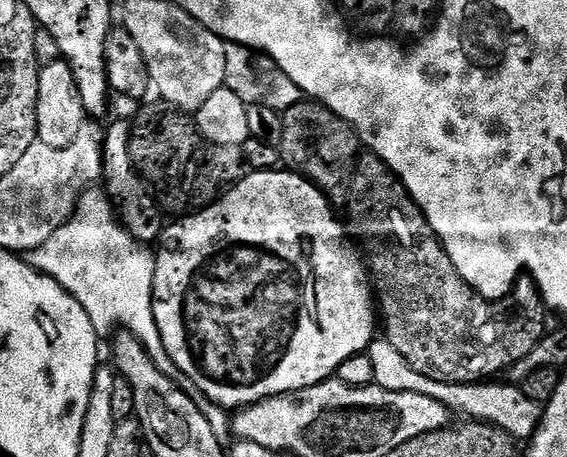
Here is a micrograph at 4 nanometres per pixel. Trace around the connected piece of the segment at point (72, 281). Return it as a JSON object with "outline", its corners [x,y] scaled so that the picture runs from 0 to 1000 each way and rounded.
{"outline":[[[169,405],[157,411],[132,453],[132,464],[65,545],[46,551],[44,565],[51,582],[65,589],[76,602],[83,602],[101,624],[108,624],[125,643],[157,685],[157,702],[164,702],[164,720],[178,737],[194,735],[198,729],[215,720],[233,724],[245,740],[249,755],[270,790],[282,799],[300,796],[302,783],[291,764],[291,746],[284,746],[284,720],[277,720],[277,702],[270,685],[270,606],[273,604],[273,562],[265,538],[243,532],[235,516],[217,499],[210,486],[203,455],[198,453],[194,435],[180,407]]]}

